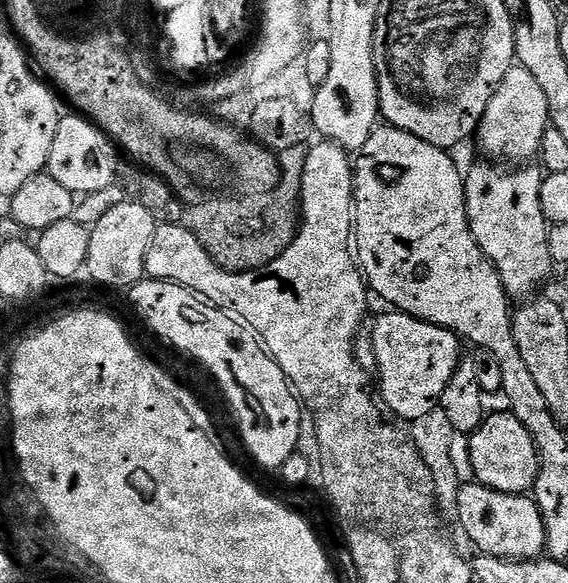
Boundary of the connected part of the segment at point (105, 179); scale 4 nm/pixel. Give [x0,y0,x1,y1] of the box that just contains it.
[45,115,119,194]

